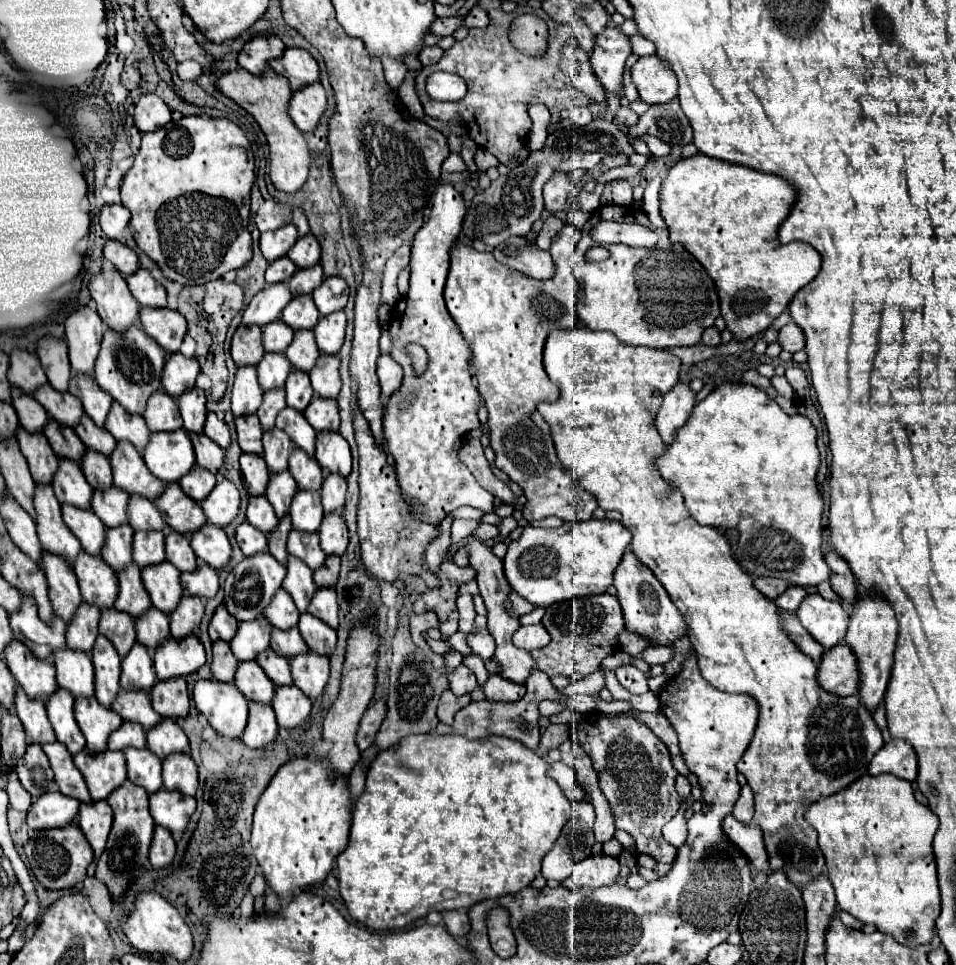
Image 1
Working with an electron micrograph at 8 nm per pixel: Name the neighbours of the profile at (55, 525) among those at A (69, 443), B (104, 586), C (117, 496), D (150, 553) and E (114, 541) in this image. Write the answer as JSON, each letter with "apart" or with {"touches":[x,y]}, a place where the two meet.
{"A":"apart","B":{"touches":[76,557]},"C":"apart","D":"apart","E":"apart"}

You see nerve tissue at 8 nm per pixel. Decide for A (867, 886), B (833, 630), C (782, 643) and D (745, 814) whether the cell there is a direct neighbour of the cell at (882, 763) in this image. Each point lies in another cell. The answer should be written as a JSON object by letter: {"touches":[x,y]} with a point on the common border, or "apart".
{"A":{"touches":[889,774]},"B":"apart","C":{"touches":[873,757]},"D":"apart"}

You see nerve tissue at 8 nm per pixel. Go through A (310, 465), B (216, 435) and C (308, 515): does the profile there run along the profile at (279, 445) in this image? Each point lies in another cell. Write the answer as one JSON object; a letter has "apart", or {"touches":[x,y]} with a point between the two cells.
{"A":{"touches":[288,456]},"B":"apart","C":"apart"}

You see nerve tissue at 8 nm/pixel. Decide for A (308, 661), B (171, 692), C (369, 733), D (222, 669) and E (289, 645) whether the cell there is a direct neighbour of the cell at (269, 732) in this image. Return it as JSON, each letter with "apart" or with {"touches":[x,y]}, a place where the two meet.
{"A":"apart","B":"apart","C":"apart","D":"apart","E":"apart"}

